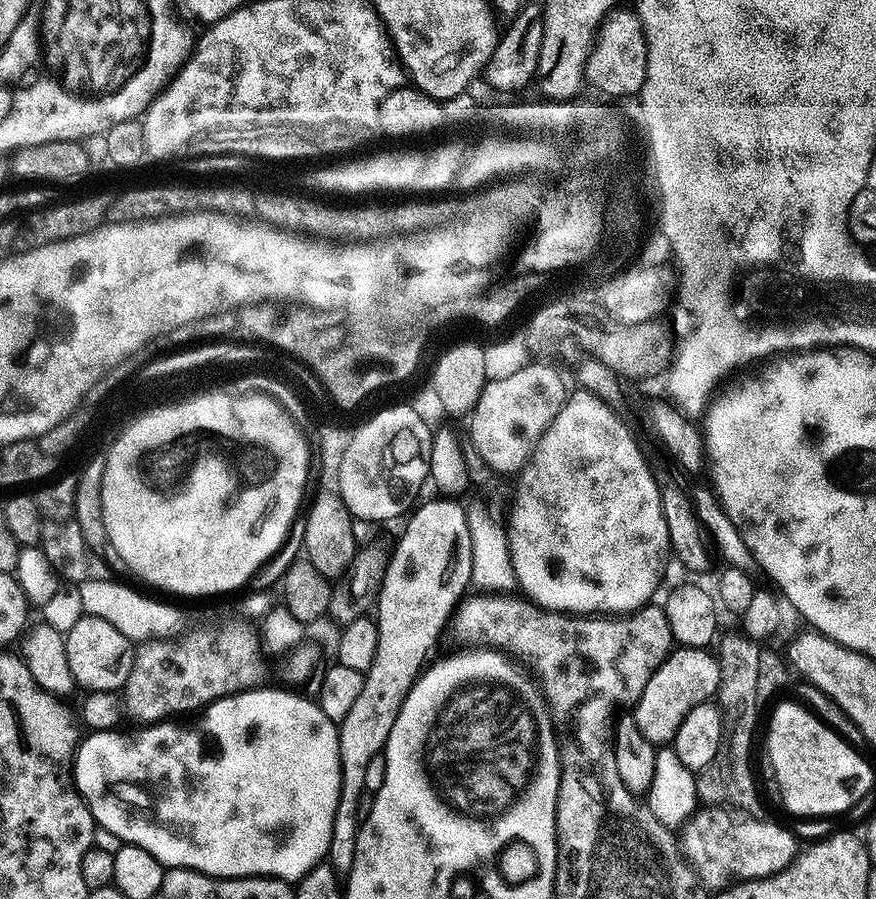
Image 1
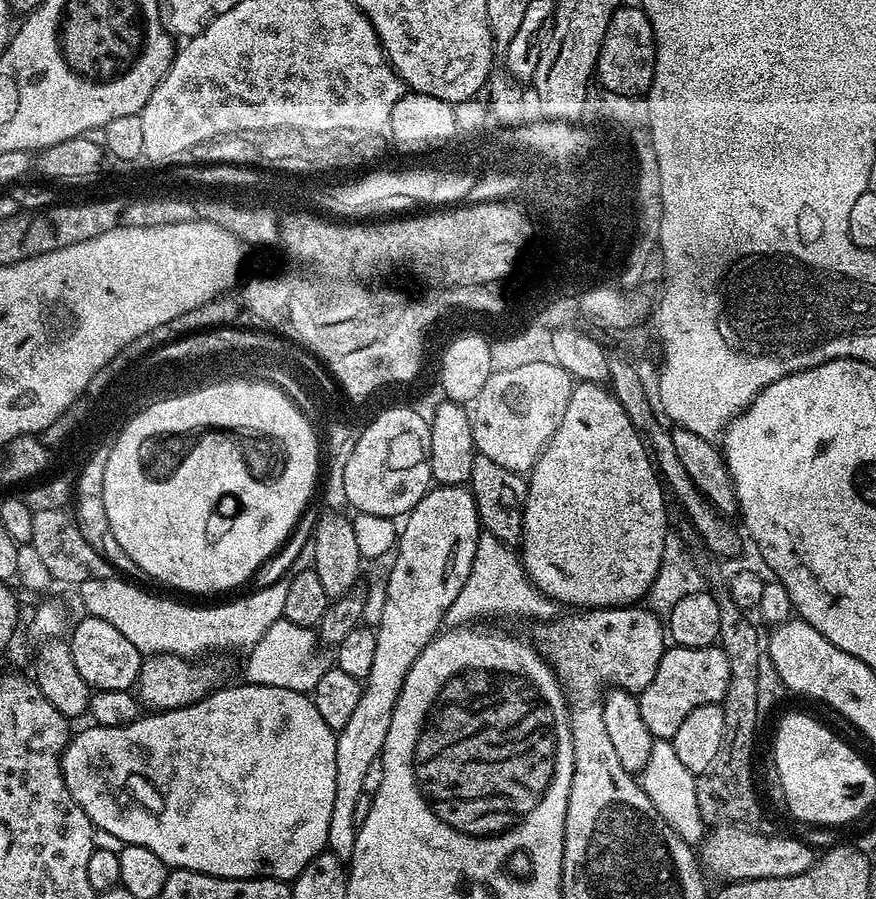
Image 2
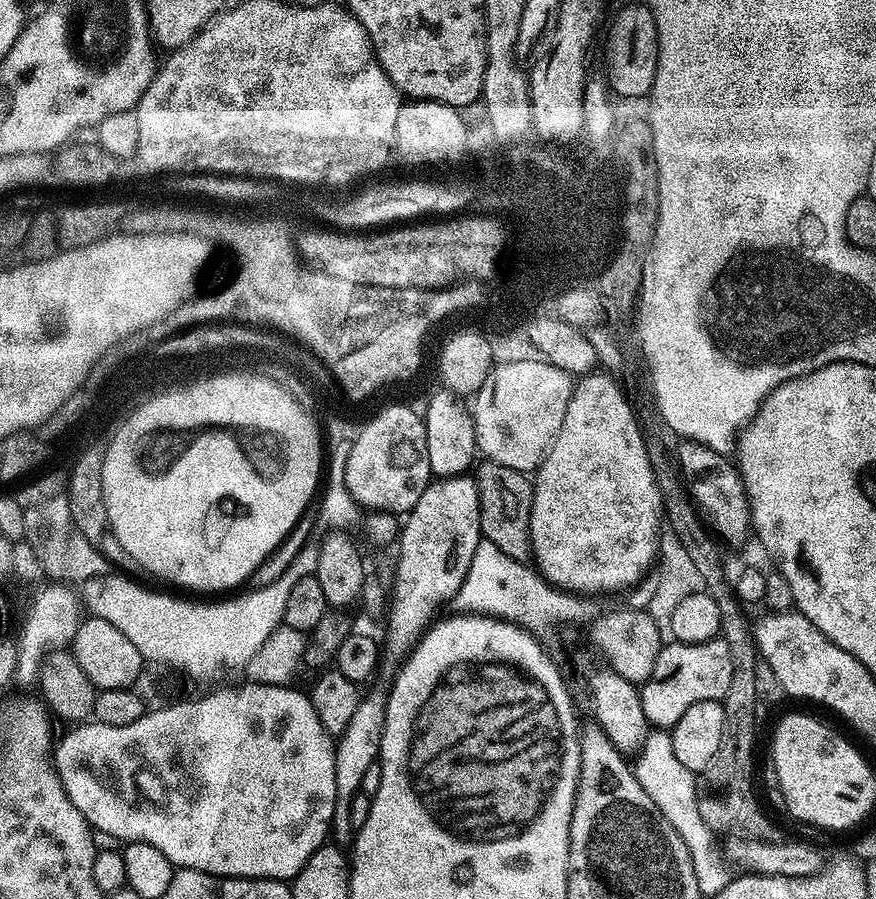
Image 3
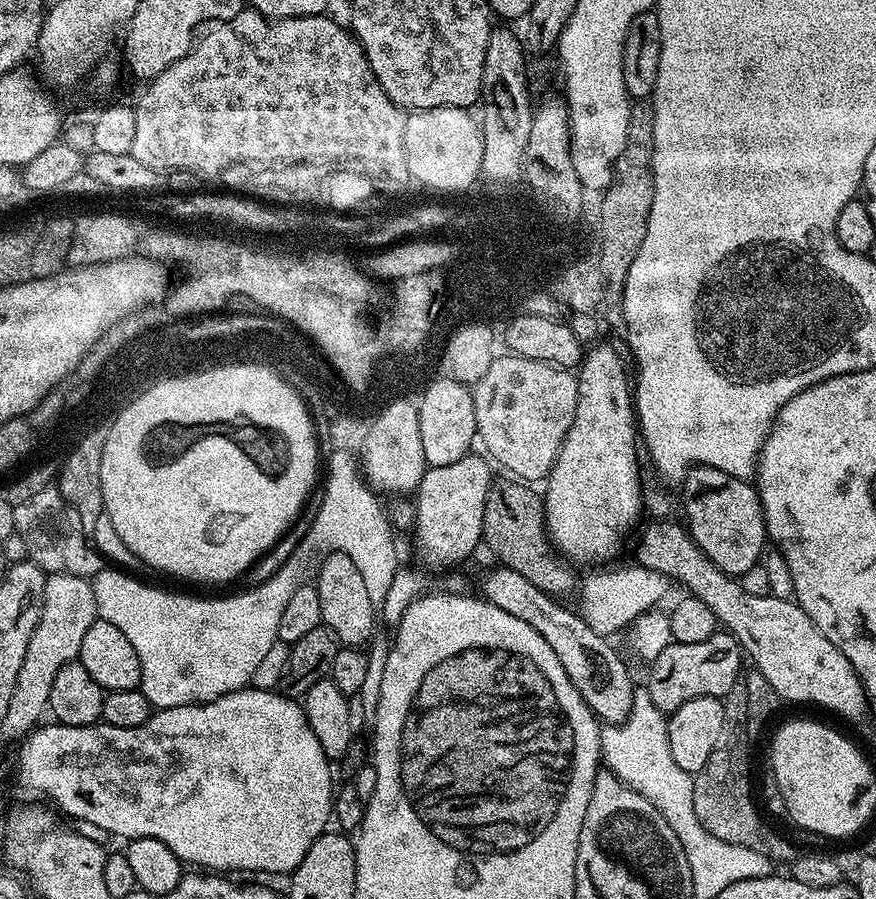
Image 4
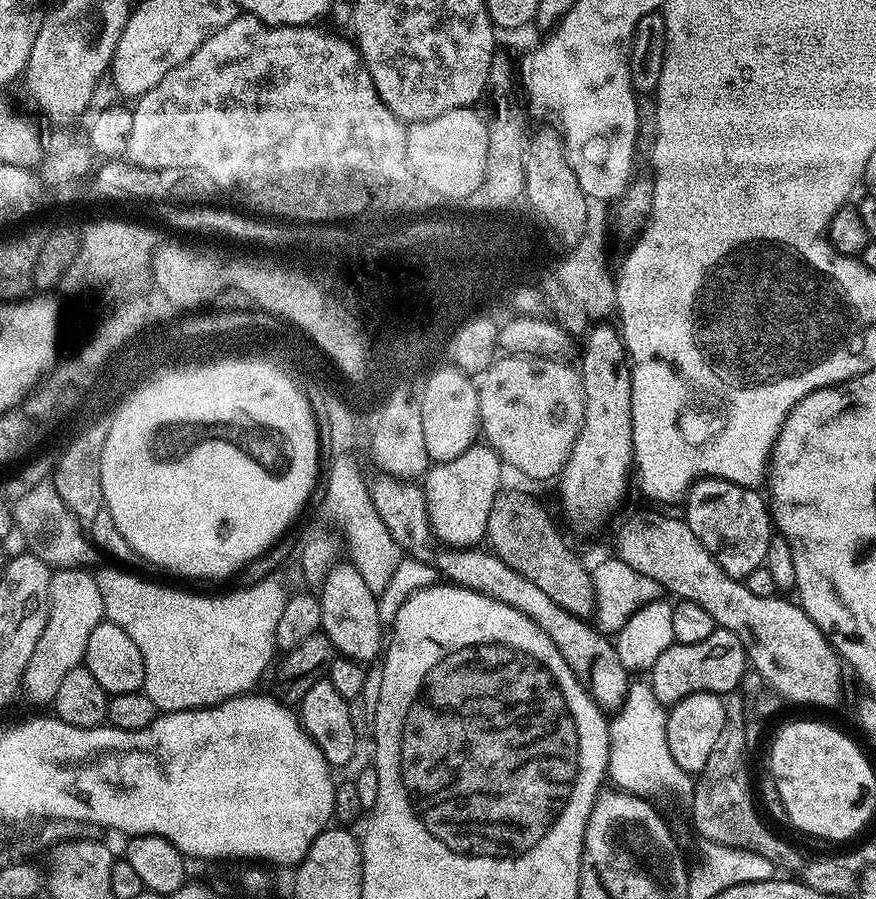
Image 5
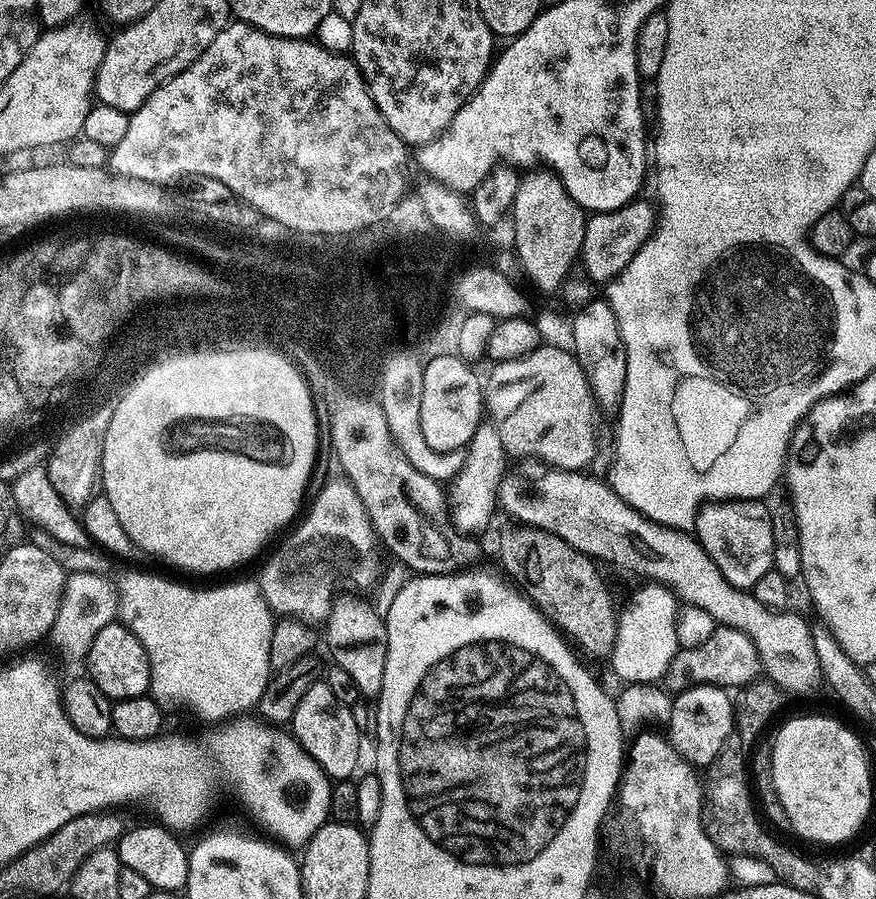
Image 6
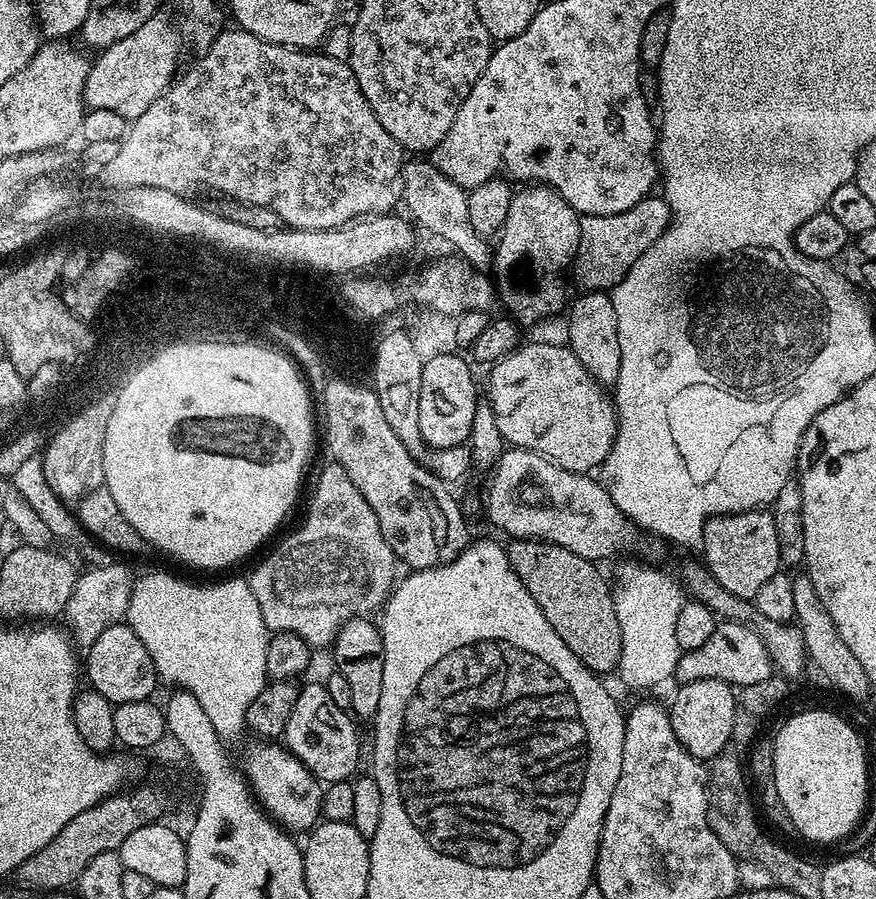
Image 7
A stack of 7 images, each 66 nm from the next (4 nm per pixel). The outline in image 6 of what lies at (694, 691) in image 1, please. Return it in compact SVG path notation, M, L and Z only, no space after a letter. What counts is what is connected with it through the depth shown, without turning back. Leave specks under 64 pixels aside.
M718 626L702 646L680 648L666 670L662 684L669 693L679 694L696 684L713 684L715 688L740 690L761 675L758 650L742 630Z

